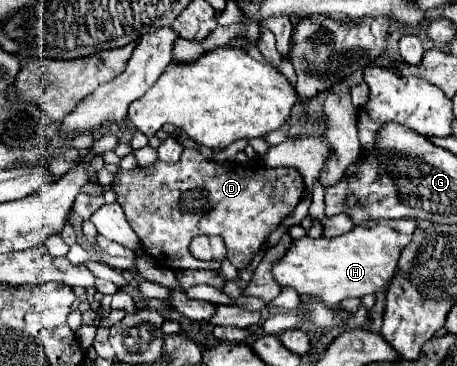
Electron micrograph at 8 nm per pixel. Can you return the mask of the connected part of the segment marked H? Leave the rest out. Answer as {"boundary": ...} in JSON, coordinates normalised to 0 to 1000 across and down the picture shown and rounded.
{"boundary":[[[834,601],[834,617],[825,607],[777,617],[768,634],[733,645],[733,650],[681,650],[663,645],[654,656],[641,656],[628,678],[624,699],[597,721],[597,760],[615,787],[641,787],[654,809],[689,809],[720,842],[737,836],[755,814],[790,814],[799,803],[821,803],[829,792],[842,792],[856,760],[856,743],[869,727],[877,683],[895,667],[912,612],[908,601]]]}

